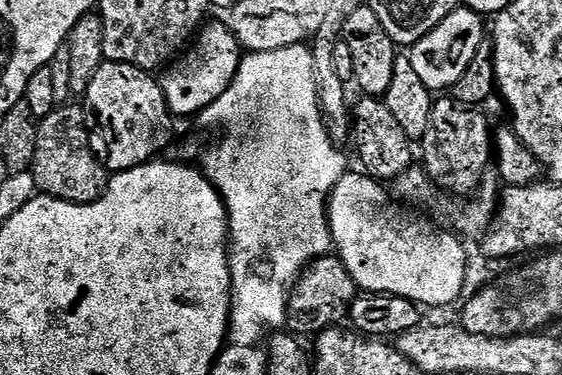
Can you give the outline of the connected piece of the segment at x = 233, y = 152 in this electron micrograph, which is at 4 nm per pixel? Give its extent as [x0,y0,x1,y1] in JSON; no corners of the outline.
[198,43,346,347]

